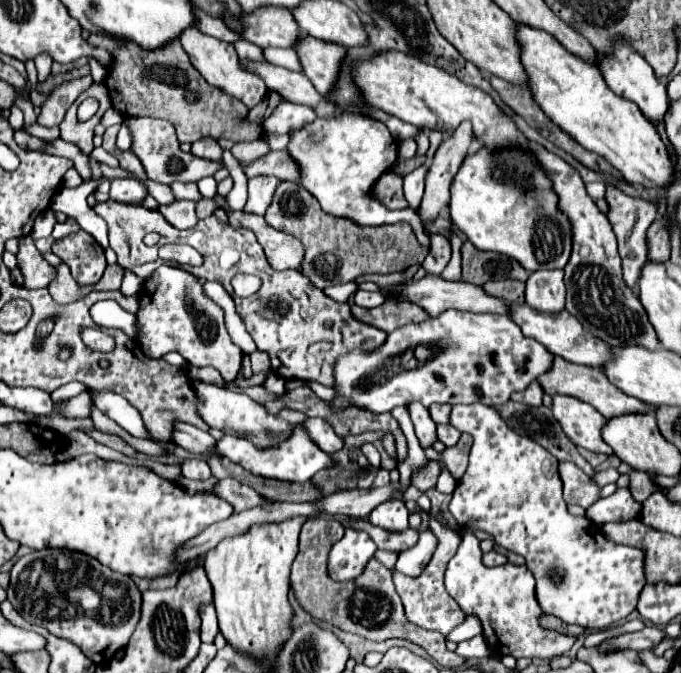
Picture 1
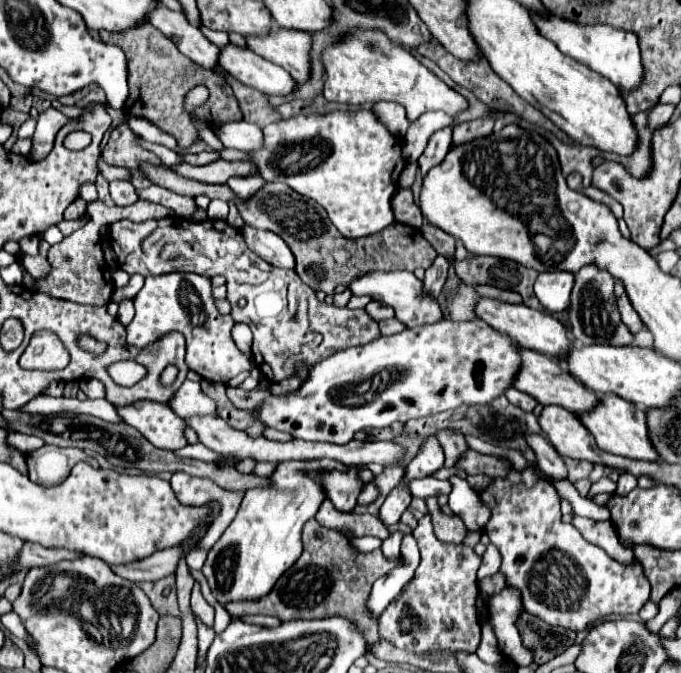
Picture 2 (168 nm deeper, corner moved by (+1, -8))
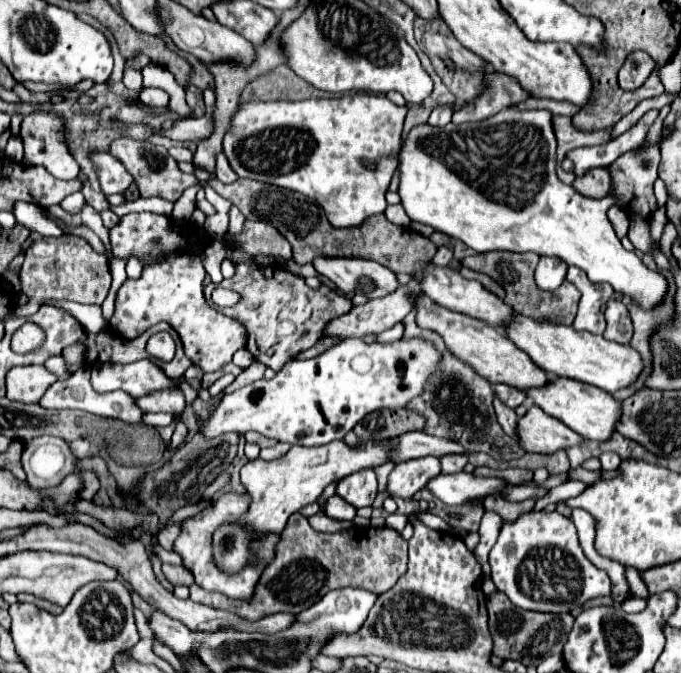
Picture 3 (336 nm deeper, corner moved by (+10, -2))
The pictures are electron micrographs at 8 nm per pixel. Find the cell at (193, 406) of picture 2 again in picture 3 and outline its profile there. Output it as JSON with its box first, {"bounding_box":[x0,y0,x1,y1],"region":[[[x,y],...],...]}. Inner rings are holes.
{"bounding_box":[91,358,175,398],"region":[[[149,358],[123,366],[95,364],[91,368],[91,384],[97,392],[123,390],[133,398],[175,386],[175,382]]]}

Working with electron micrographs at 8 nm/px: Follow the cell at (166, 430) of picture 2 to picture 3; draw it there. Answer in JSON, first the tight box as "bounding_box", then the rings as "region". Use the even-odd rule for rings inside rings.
{"bounding_box":[39,368,143,424],"region":[[[81,368],[71,378],[57,380],[55,384],[51,384],[47,388],[47,392],[43,394],[43,398],[39,400],[39,406],[49,408],[49,410],[85,410],[85,412],[91,412],[91,414],[97,414],[97,416],[117,418],[117,420],[123,420],[123,422],[129,422],[129,424],[141,422],[141,416],[143,416],[143,412],[137,408],[137,404],[133,402],[133,398],[127,392],[121,392],[121,390],[107,392],[107,394],[95,392],[91,388],[91,382],[89,382],[89,368]]]}

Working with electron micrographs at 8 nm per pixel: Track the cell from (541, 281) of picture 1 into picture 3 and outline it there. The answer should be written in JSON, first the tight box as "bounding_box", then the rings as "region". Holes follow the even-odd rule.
{"bounding_box":[535,256,567,290],"region":[[[541,256],[537,270],[535,270],[535,282],[541,290],[557,290],[567,274],[567,264],[559,258]]]}

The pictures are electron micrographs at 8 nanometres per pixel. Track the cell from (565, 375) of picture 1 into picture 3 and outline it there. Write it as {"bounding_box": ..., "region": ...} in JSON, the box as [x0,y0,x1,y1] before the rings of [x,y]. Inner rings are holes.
{"bounding_box":[413,294,547,390],"region":[[[417,294],[415,300],[413,300],[413,306],[417,310],[417,326],[437,332],[443,338],[447,350],[455,358],[469,364],[479,376],[483,376],[491,384],[503,382],[503,384],[509,384],[509,386],[515,386],[515,388],[521,388],[521,390],[547,384],[545,372],[541,368],[537,368],[533,364],[533,360],[525,352],[521,352],[513,342],[509,342],[503,334],[499,334],[497,328],[493,328],[493,326],[489,326],[489,324],[485,324],[477,318],[465,316],[461,312],[447,310],[447,308],[435,304],[425,294]]]}

